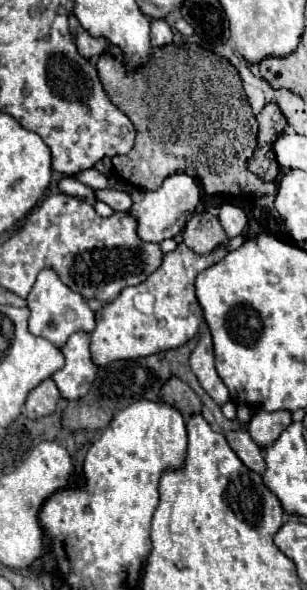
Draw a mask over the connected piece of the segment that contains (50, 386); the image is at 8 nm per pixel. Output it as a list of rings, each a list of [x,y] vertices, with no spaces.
[[[52,378],[42,380],[26,398],[24,410],[28,418],[40,418],[46,414],[52,414],[56,410],[56,404],[60,400],[60,392],[58,386],[54,384]]]

